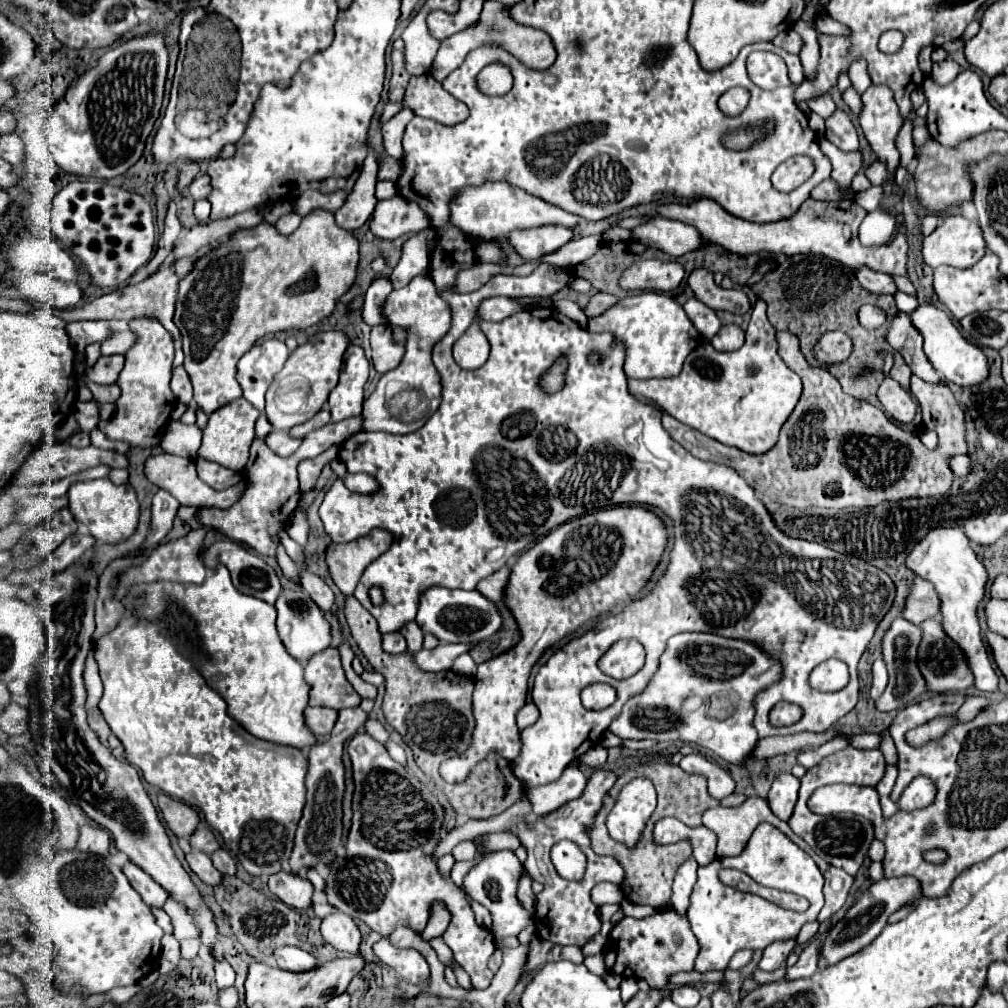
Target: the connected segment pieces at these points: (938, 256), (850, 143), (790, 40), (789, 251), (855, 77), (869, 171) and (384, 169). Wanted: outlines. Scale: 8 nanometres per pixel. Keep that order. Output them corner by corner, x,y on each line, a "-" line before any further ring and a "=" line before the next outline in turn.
951,215
923,239
923,261
929,267
951,265
967,269
979,261
985,253
985,241
977,223
965,217
=
835,111
835,115
831,115
827,121
827,131
825,137
837,145
843,151
855,151
859,149
859,141
857,141
857,131
855,125
851,121
851,117
843,111
=
783,31
783,33
779,33
779,37
775,37
771,43
777,45
777,47
783,47
785,51
795,53
795,55
799,53
799,47
801,47
801,39
799,39
799,35
795,31
=
705,197
699,201
693,201
691,205
679,205
679,203
663,203
657,207
657,213
667,219
677,219
683,223
693,225
699,229
701,237
709,243
721,245
731,253
737,255
749,255
757,251
773,251
773,253
785,253
785,255
797,255
797,253
813,253
813,255
825,255
829,259
841,261
843,265
857,269
861,265
867,265
875,271
889,273
889,275
907,275
905,263
907,263
907,241
905,241
905,225
895,237
893,245
889,247
863,247
857,239
857,227
865,217
865,209
861,209
855,201
815,201
807,199
797,209
795,217
787,217
783,221
773,221
767,225
743,221
731,213
727,213
717,201
=
855,61
853,67
849,69
849,79
851,79
851,85
853,89
863,95
865,89
871,85
871,79
867,77
867,69
865,69
865,63
863,61
=
875,161
875,163
871,163
871,165
865,169
865,175
867,175
867,179
871,181
871,185
881,185
881,183
885,181
885,177
887,177
887,169
885,169
883,163
=
383,161
383,163
379,163
379,179
397,181
399,173
401,173
401,163
399,161

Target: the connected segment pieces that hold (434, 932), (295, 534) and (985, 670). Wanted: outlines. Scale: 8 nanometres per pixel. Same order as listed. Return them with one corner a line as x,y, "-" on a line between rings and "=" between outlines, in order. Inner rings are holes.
436,901
433,903
430,918
421,937
425,941
440,937
446,931
451,920
451,915
443,915
443,903
=
293,513
293,517
287,523
287,533
293,541
297,541
299,545
307,543
307,515
305,513
=
935,527
921,537
911,553
907,553
905,565
921,579
933,583
939,601
941,601
941,625
947,637
951,637
959,649
963,649
963,657
975,677
975,689
979,691
997,691
997,675
993,663
989,659
989,647
979,633
979,623
975,609
983,599
983,591
987,585
987,573
983,563
977,559
975,551
969,547
969,539
961,527

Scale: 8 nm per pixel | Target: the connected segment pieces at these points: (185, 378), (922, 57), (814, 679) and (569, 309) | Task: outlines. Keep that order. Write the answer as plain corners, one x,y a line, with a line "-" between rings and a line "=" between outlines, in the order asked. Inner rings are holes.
177,367
173,371
173,379
171,379
171,391
175,393
177,401
183,405
189,405
193,399
193,387
189,381
189,375
185,373
183,367
=
933,45
923,47
921,53
919,53
919,67
921,67
921,71
923,71
925,75
931,71
931,53
933,53
=
827,659
817,665
809,675
809,685
817,691
839,691
847,685
849,671
839,659
=
561,299
561,301
557,301
557,309
559,309
559,313
563,313
571,321
575,321
579,327
585,327
587,325
587,317
583,315
583,309
577,303
567,301
567,299

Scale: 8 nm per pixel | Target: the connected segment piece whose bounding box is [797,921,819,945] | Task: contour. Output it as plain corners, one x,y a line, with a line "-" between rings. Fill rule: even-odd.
811,921
811,923
803,925
803,929
799,931
799,941
797,941
797,943
799,943
799,945
803,945
803,943
811,941
811,939
815,937
817,929
819,929
819,921

